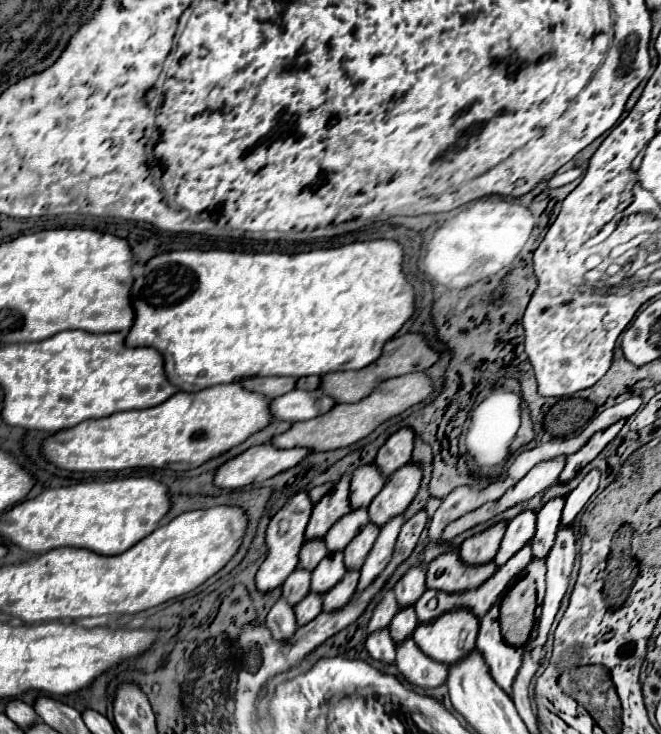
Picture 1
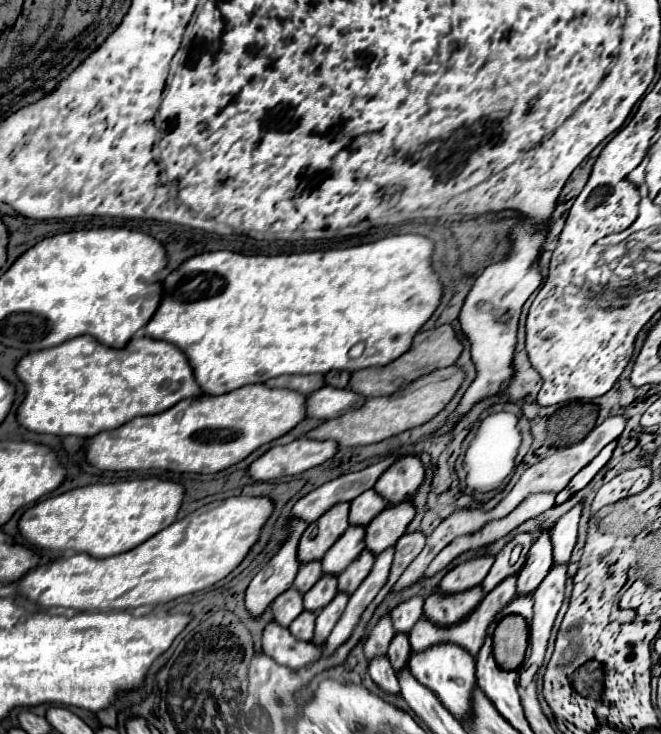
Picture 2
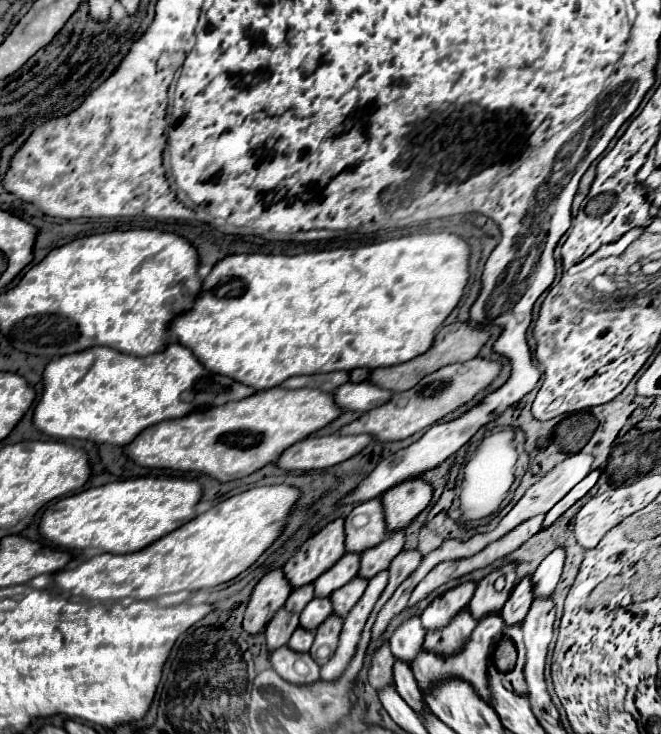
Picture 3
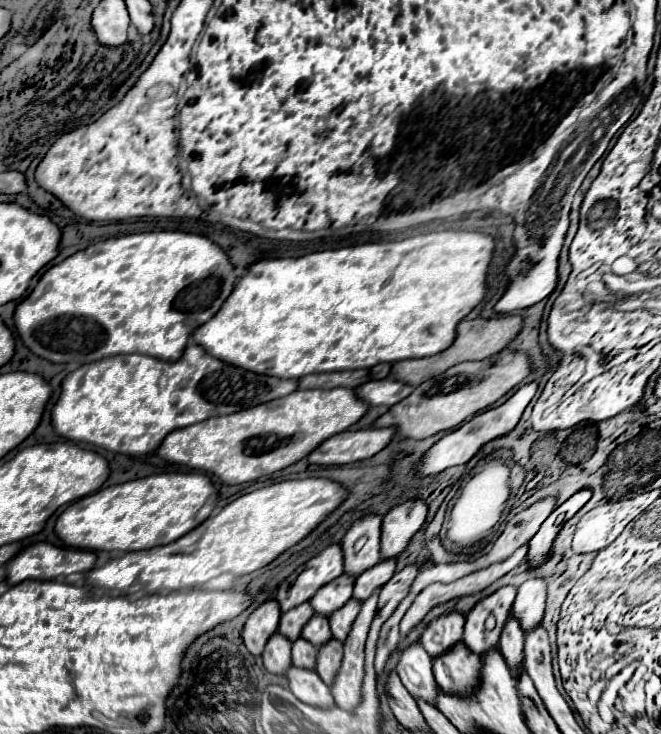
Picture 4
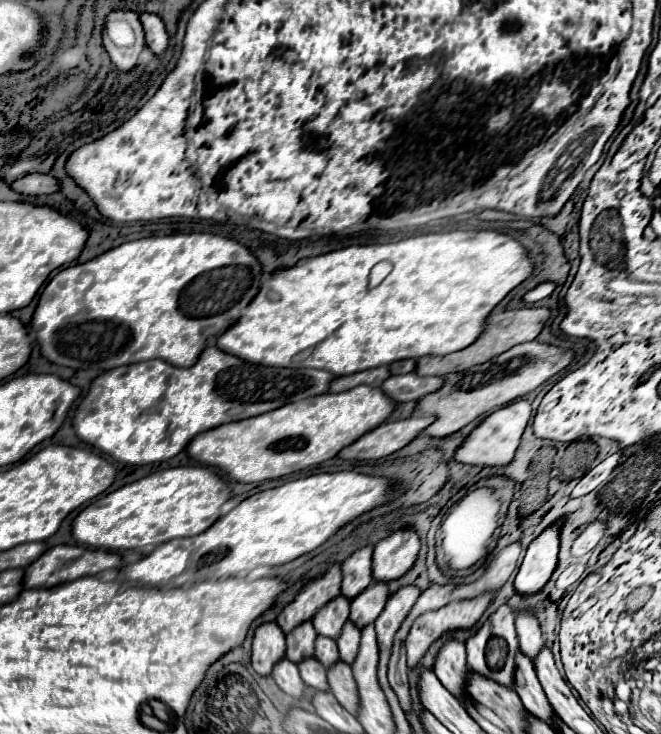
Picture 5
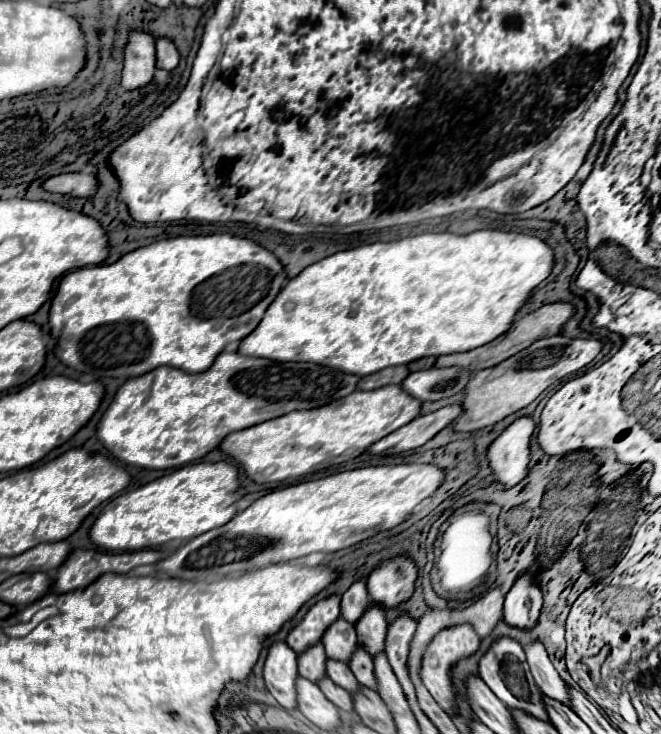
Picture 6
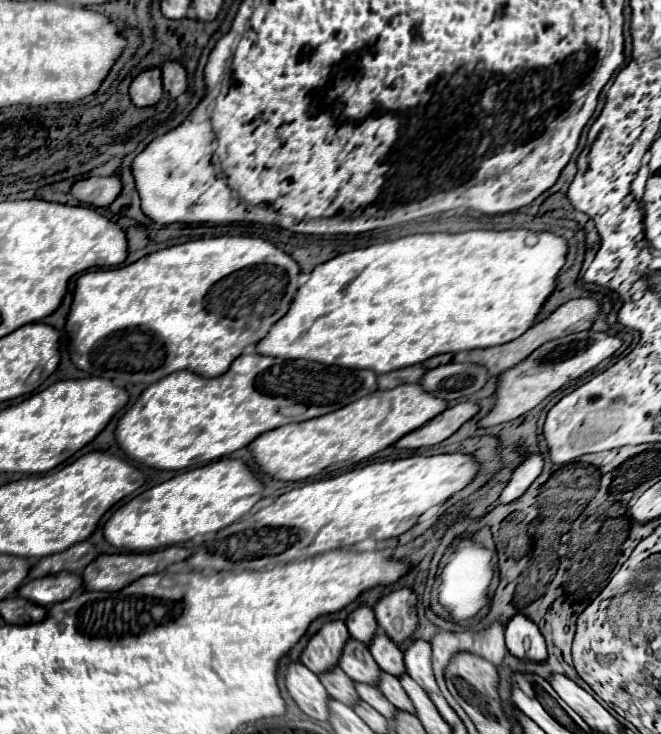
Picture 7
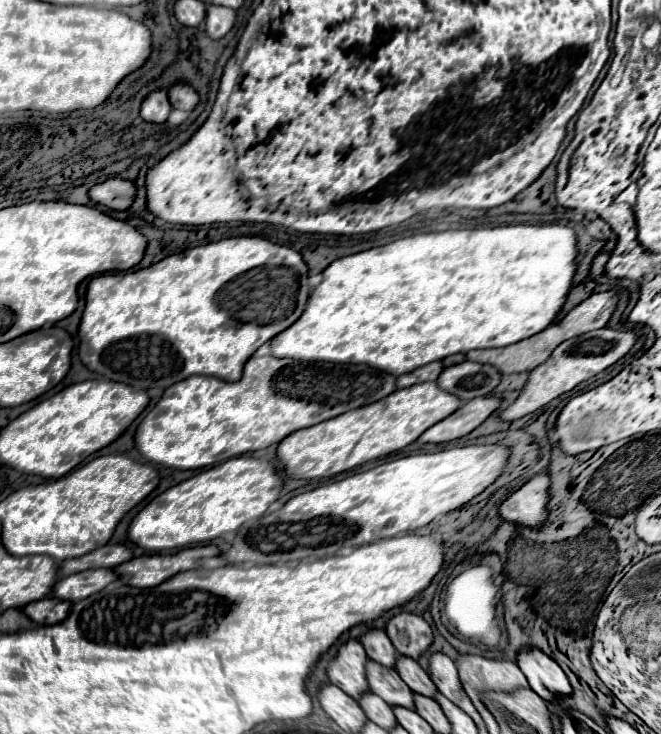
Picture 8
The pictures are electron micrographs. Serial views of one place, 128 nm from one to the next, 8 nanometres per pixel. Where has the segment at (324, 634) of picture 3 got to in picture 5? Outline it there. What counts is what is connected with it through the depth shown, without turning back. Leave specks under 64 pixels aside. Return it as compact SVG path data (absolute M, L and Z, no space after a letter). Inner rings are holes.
M344 660L334 662L332 666L326 668L326 678L328 678L328 686L330 692L336 696L336 700L354 714L354 702L358 702L356 690L354 690L354 678L352 678L352 670L350 664L346 664Z

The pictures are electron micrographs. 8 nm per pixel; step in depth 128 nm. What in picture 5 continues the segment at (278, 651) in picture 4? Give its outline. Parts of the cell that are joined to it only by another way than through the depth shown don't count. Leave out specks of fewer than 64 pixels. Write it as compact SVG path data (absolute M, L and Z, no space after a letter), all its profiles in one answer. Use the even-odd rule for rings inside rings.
M282 658L282 660L278 660L278 662L274 664L274 668L272 668L272 678L274 678L274 682L276 682L286 694L290 694L290 696L294 696L294 698L304 696L306 690L308 690L308 686L304 686L304 682L302 682L302 678L300 678L300 674L298 674L296 664L290 662L288 658Z

